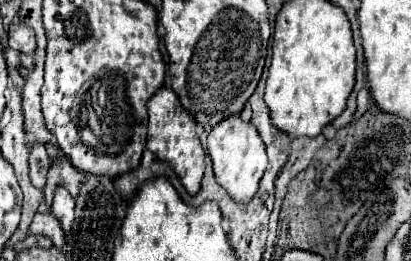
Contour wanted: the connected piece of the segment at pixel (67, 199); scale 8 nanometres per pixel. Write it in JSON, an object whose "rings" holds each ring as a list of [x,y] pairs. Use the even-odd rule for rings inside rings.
{"rings":[[[56,188],[56,196],[54,196],[54,204],[52,204],[52,214],[56,216],[56,220],[60,222],[62,230],[64,230],[64,238],[70,236],[72,230],[72,222],[74,222],[74,198],[62,188]]]}

